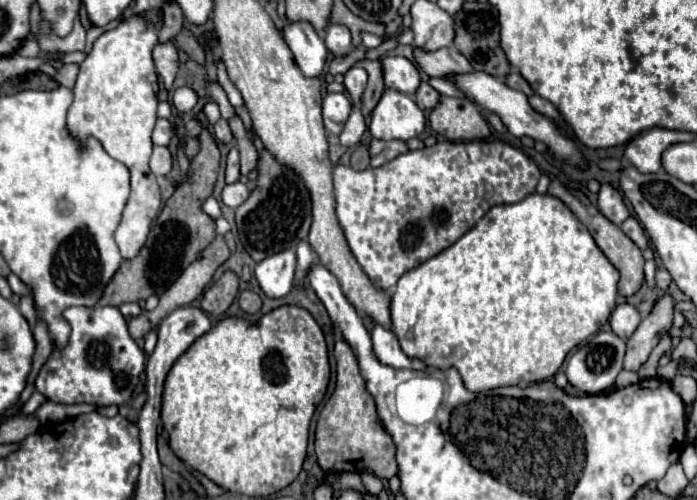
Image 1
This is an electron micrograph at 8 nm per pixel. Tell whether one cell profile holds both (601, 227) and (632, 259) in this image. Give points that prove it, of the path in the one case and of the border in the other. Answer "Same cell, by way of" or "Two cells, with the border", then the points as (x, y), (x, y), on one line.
Same cell, by way of (622, 244)

